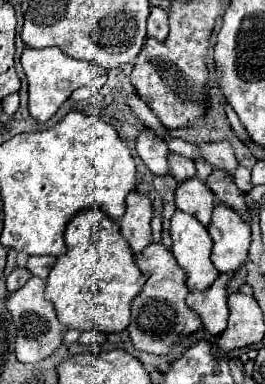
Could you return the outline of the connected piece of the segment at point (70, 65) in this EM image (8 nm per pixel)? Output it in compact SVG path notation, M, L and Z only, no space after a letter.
M25 48L21 56L21 64L29 80L29 114L37 122L47 122L59 110L59 106L71 96L73 90L87 86L93 78L105 74L103 68L95 68L83 60L67 58L67 54L55 48L41 48L41 50Z

